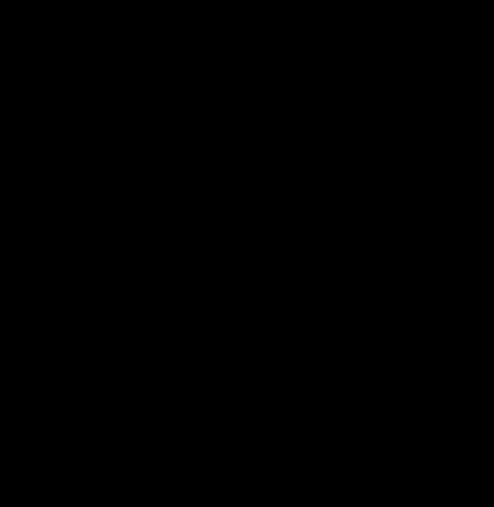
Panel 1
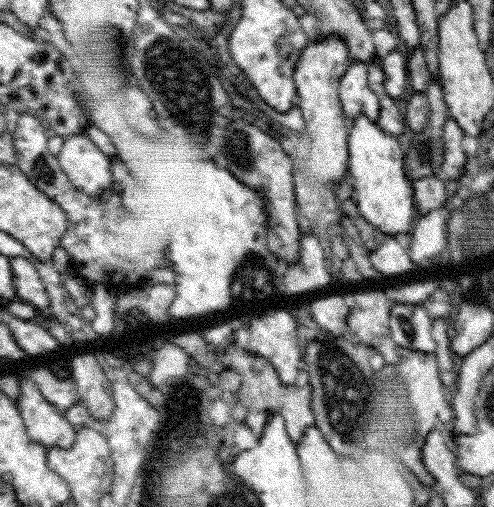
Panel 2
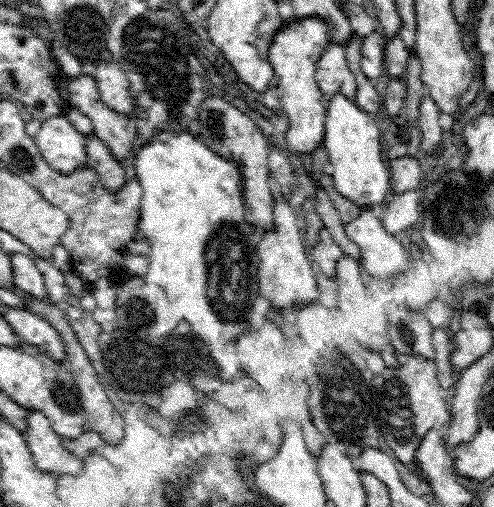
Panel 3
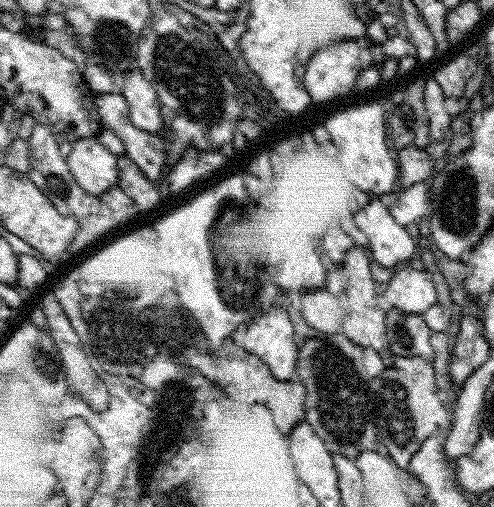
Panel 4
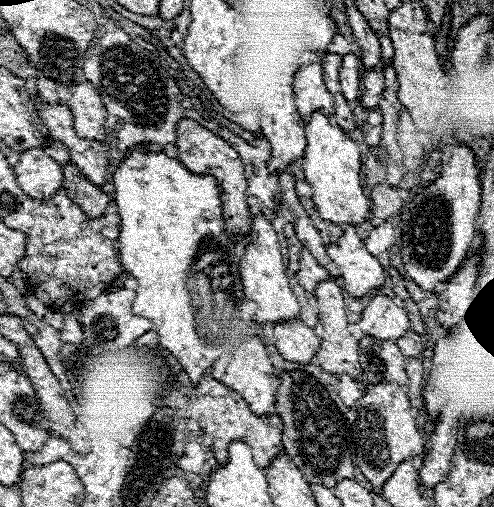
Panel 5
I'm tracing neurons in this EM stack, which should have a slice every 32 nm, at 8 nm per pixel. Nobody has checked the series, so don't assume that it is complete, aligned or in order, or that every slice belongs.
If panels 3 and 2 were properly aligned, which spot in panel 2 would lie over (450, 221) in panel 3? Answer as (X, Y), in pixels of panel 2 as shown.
(474, 248)

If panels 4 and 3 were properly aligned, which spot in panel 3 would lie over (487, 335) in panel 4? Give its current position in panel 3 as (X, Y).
(487, 329)

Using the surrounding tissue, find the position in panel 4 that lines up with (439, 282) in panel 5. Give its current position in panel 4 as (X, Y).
(466, 254)

